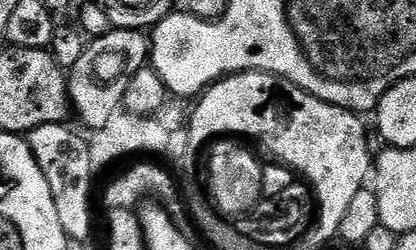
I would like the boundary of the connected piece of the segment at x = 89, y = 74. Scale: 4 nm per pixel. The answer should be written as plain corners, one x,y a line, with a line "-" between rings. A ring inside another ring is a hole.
113,28
99,34
86,46
76,65
67,76
67,94
71,106
83,123
95,131
111,124
113,115
121,108
124,90
131,78
145,66
149,58
149,40
140,31

